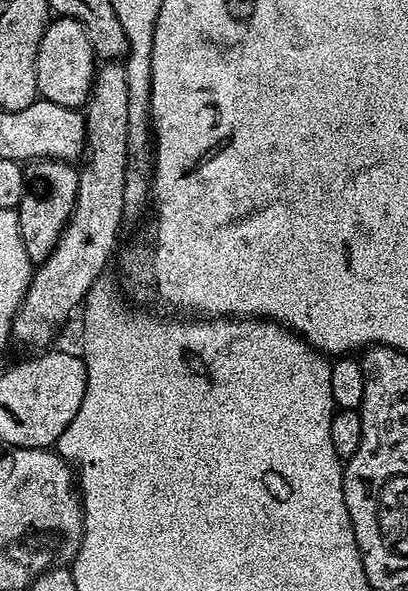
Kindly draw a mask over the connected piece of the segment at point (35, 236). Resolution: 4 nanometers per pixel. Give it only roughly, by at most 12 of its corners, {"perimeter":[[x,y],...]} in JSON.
{"perimeter":[[60,159],[25,167],[16,207],[34,265],[61,239],[79,189],[78,168]]}

